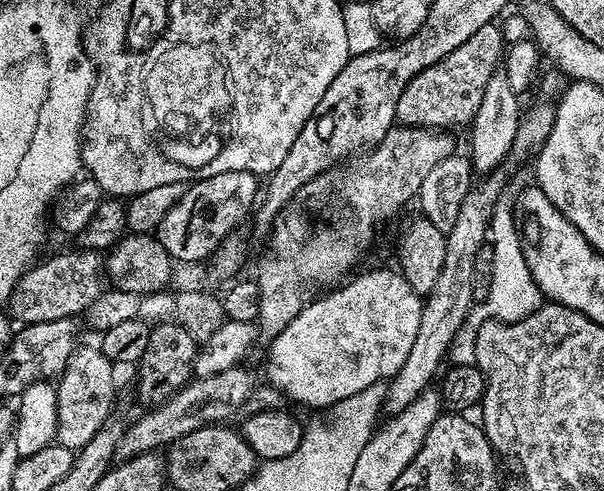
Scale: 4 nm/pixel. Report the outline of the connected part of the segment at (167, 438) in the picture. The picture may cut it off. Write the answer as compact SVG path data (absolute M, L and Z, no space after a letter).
M244 367L224 370L212 377L196 377L173 394L164 404L141 412L141 417L133 425L129 424L125 428L116 448L115 460L117 462L128 461L131 457L159 450L161 448L159 445L171 446L172 442L178 440L179 437L193 433L201 425L205 425L207 414L202 408L210 400L243 401L245 396L258 384L258 378L250 370L242 368Z

